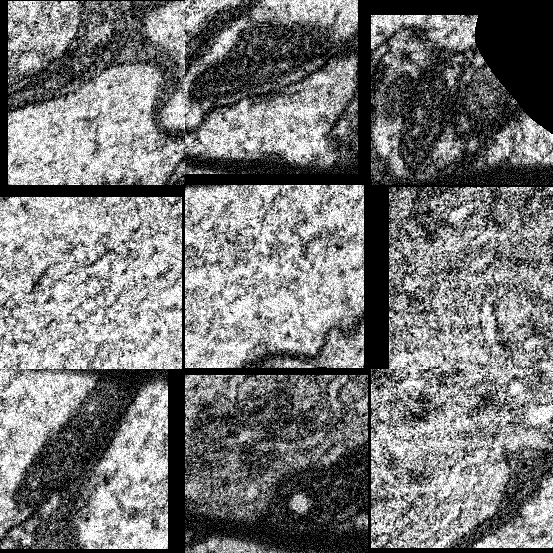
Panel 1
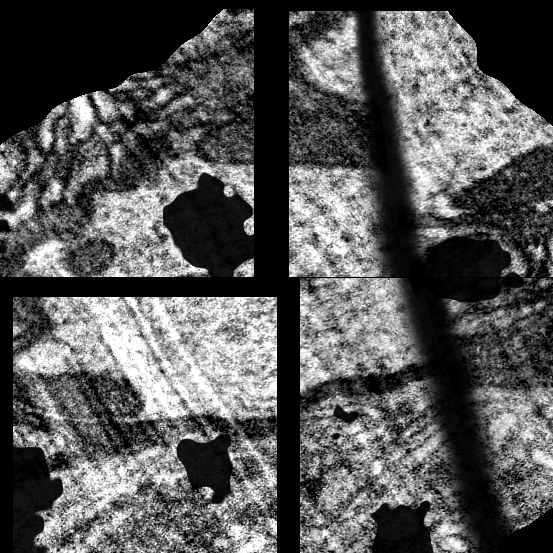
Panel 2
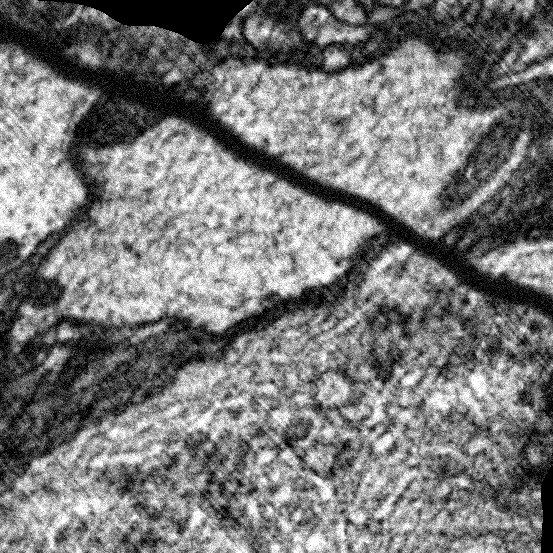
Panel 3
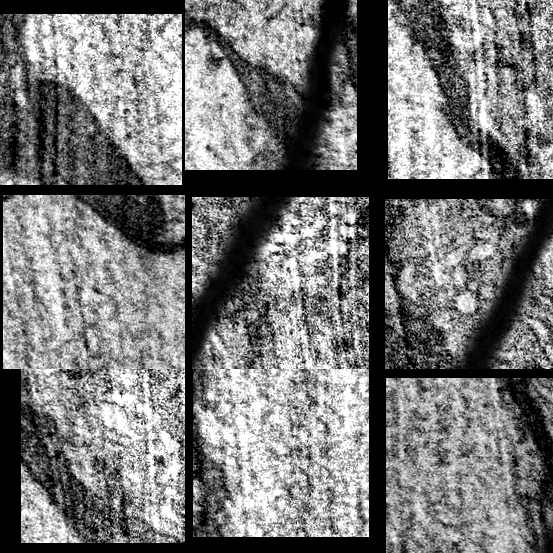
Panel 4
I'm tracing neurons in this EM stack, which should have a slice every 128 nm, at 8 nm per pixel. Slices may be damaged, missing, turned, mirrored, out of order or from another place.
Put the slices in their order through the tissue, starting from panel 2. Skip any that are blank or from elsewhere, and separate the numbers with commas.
2, 3, 4, 1

